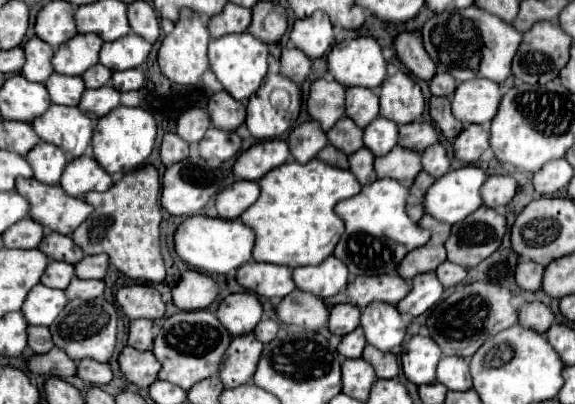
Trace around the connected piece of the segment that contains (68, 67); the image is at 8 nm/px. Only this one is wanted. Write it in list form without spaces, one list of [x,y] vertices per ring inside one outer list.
[[[94,33],[76,35],[76,39],[70,39],[56,49],[52,65],[56,73],[62,75],[84,75],[84,71],[98,63],[102,45],[104,41]]]

